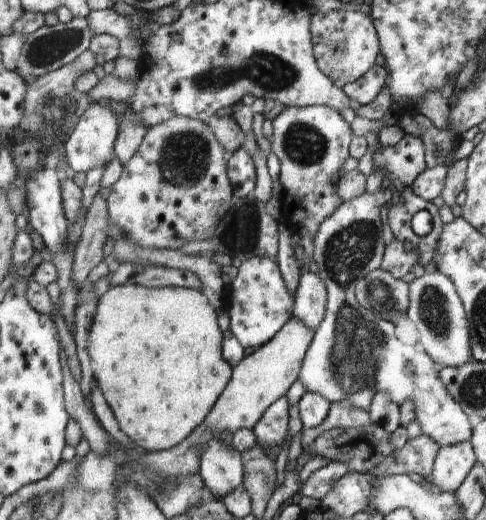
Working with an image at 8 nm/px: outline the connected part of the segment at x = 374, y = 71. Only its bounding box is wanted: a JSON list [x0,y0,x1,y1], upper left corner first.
[341,64,386,105]

